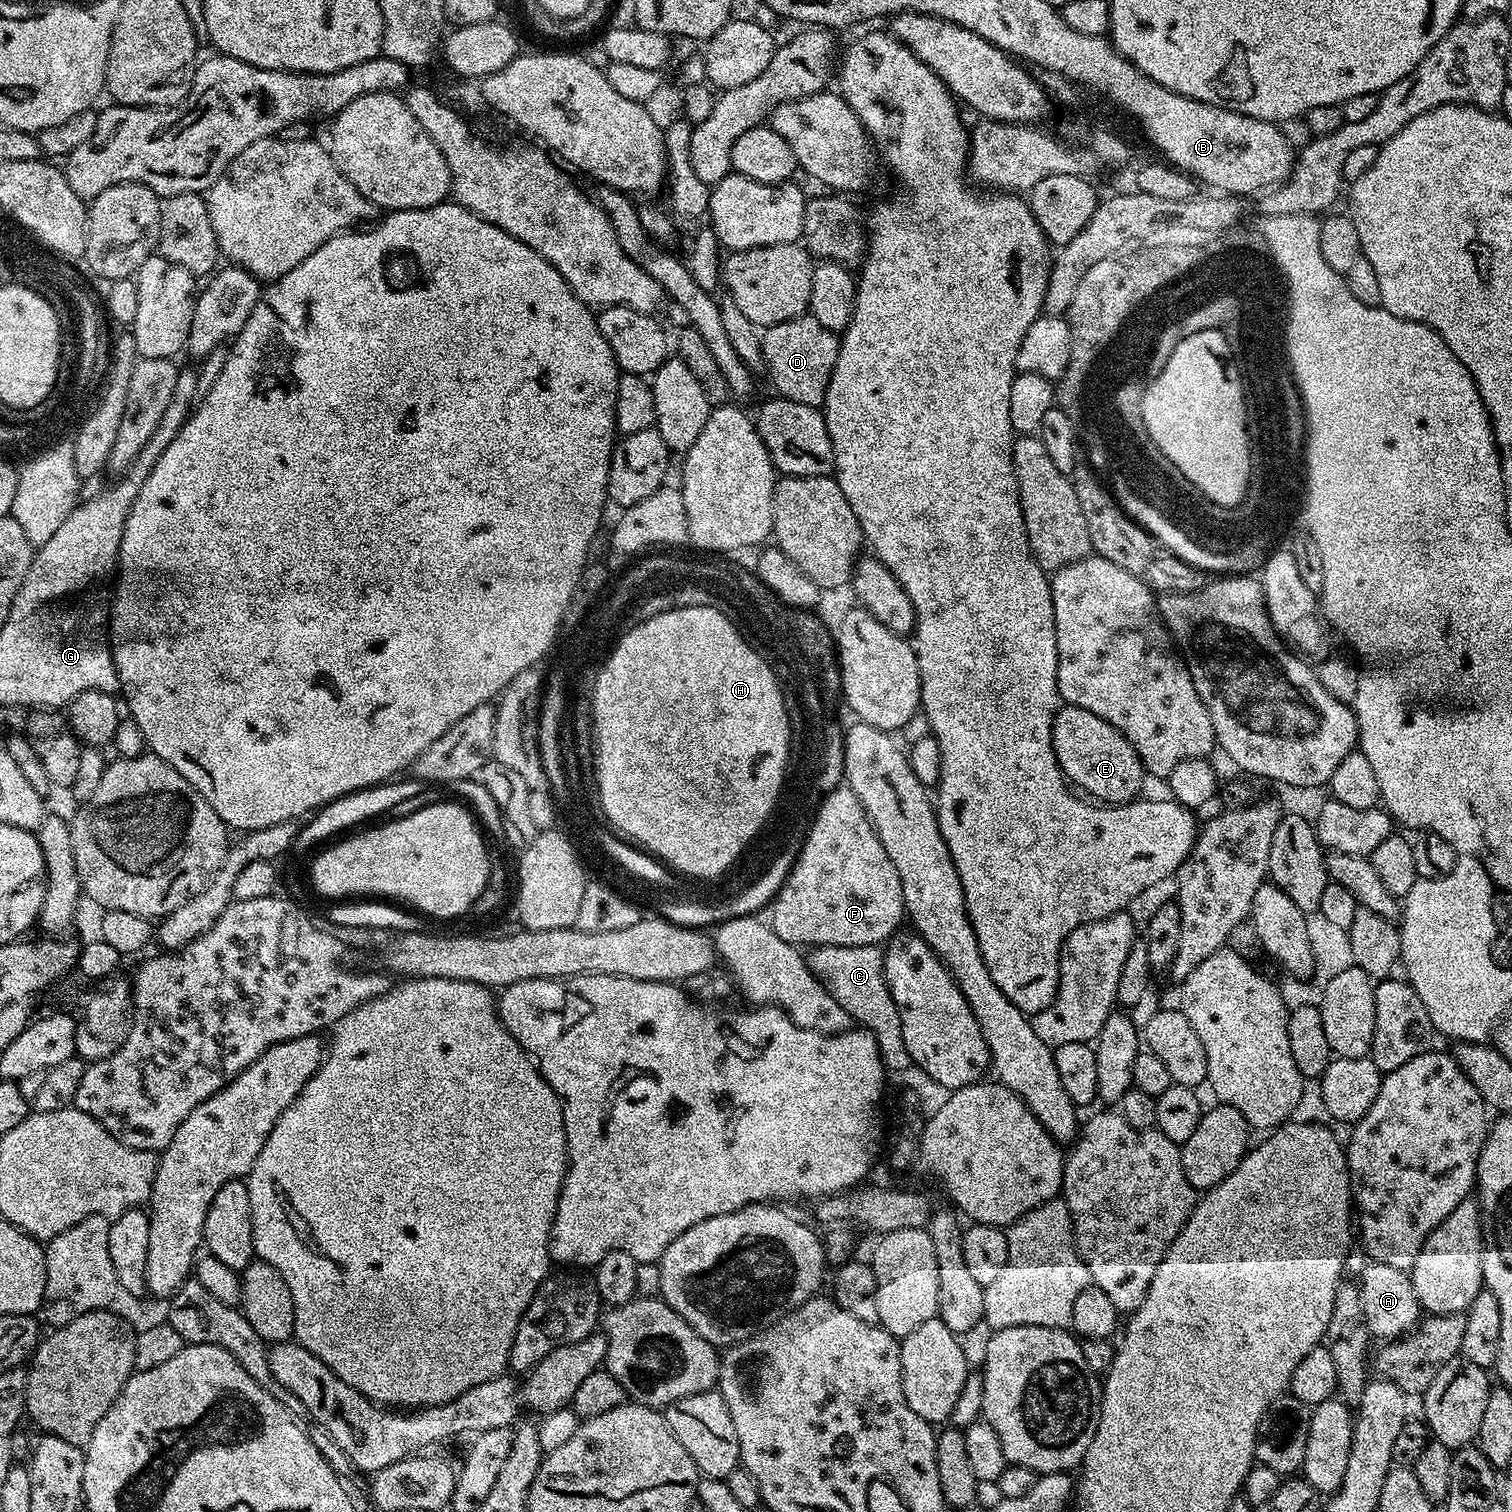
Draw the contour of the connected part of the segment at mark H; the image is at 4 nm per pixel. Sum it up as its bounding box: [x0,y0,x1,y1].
[593,608,792,877]

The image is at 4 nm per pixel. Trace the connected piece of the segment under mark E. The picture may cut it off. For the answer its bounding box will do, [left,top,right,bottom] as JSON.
[1052,704,1146,806]

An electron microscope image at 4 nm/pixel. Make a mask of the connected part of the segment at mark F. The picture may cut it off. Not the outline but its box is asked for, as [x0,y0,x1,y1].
[771,788,906,946]

